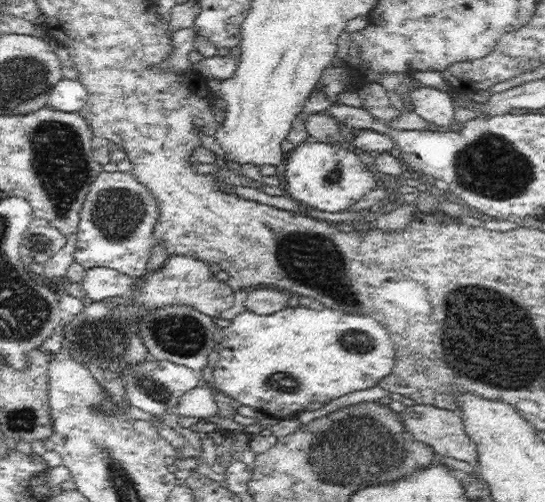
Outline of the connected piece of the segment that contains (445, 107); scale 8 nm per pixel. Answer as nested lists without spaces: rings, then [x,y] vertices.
[[[415,84],[409,92],[413,112],[427,122],[441,127],[451,127],[454,107],[449,91]]]

